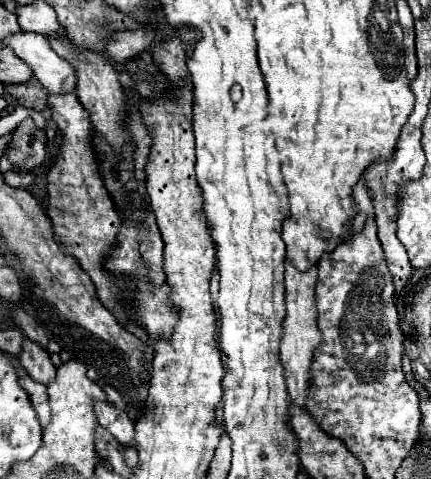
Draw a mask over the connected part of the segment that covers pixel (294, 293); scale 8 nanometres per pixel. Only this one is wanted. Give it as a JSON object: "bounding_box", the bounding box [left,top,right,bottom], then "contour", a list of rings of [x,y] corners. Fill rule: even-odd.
{"bounding_box":[281,261,321,407],"contour":[[[285,261],[285,319],[283,319],[283,335],[281,335],[281,365],[285,371],[285,383],[287,391],[291,395],[291,401],[295,405],[305,407],[305,395],[307,395],[307,379],[309,379],[309,363],[315,347],[321,343],[319,329],[315,327],[315,305],[313,305],[313,289],[317,279],[317,267],[309,267],[307,271],[299,271],[291,265],[291,261]]]}

